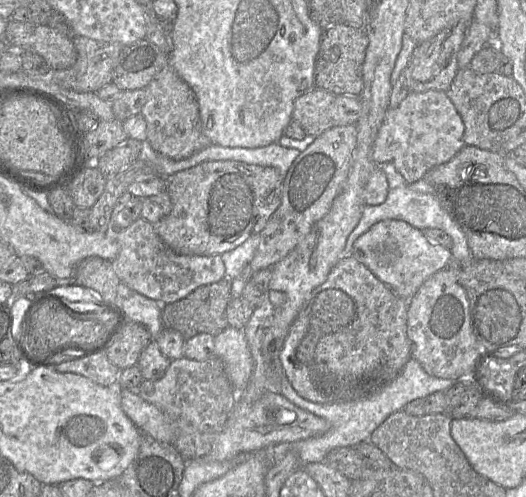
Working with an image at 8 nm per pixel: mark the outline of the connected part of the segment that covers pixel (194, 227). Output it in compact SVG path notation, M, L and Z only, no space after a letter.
M234 160L202 162L166 179L171 212L154 228L181 255L221 255L243 244L266 226L282 199L284 176L274 168Z

